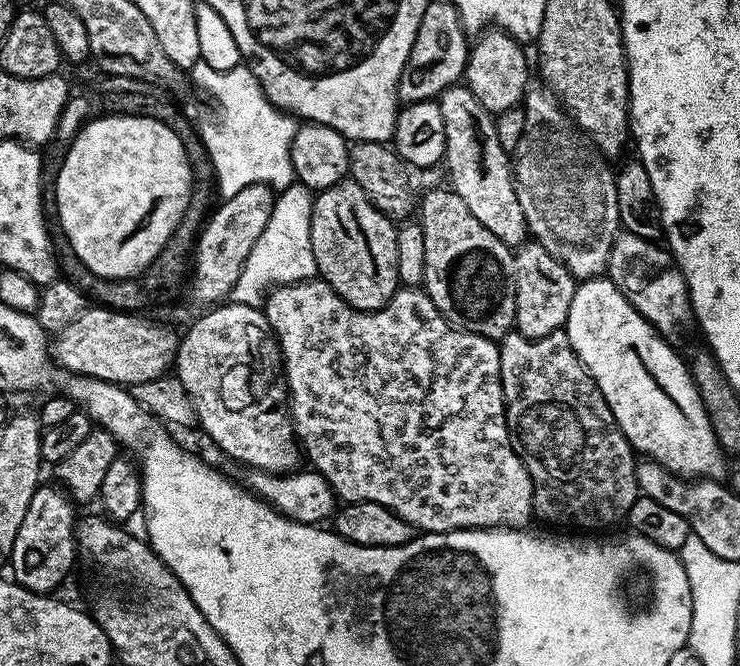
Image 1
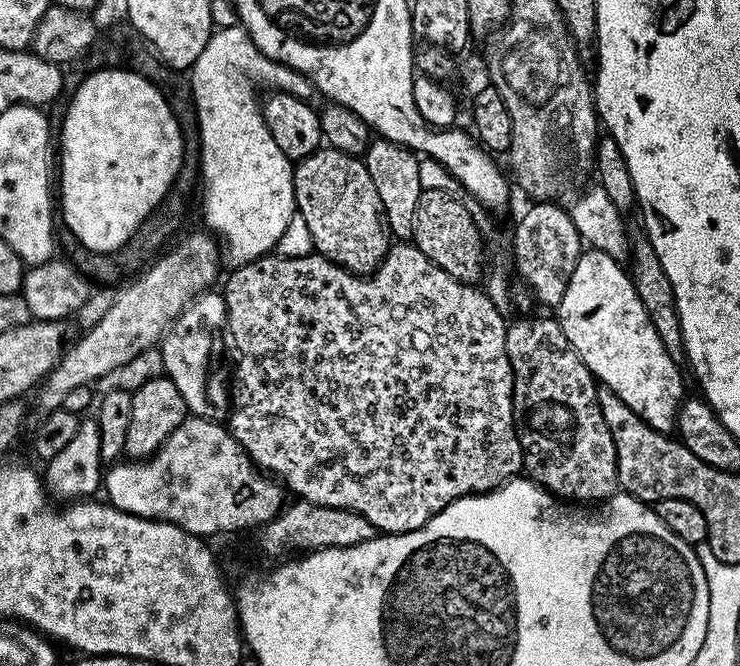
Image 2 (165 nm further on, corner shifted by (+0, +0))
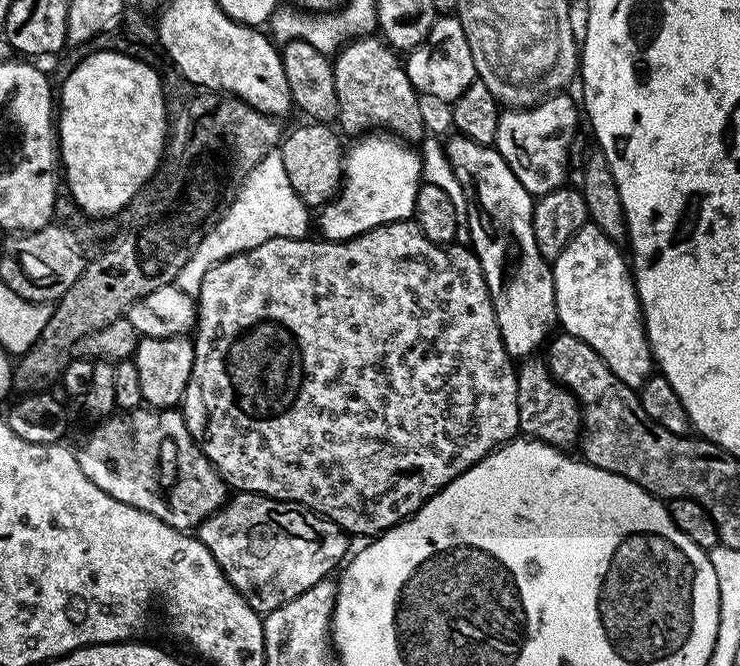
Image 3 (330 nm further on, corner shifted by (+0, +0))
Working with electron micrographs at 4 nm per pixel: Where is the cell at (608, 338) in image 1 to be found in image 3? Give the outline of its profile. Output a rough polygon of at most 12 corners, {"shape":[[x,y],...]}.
{"shape":[[587,222],[551,261],[558,324],[633,390],[654,372],[621,245]]}

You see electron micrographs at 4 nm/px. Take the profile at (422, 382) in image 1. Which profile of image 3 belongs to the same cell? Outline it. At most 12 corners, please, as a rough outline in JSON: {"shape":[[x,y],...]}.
{"shape":[[471,247],[206,270],[184,425],[375,538],[520,432]]}

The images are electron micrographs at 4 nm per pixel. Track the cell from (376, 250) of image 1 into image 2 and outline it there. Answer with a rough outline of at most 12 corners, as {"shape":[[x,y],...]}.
{"shape":[[321,146],[293,167],[313,249],[375,272],[394,237],[365,161]]}

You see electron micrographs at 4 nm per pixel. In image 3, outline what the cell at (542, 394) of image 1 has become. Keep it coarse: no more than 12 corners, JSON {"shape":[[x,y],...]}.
{"shape":[[543,359],[519,365],[525,437],[568,450],[582,435],[575,396]]}

